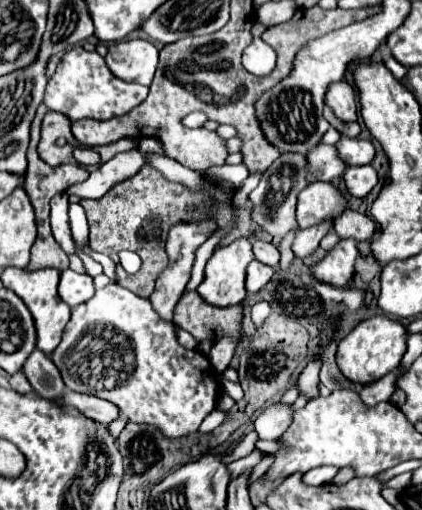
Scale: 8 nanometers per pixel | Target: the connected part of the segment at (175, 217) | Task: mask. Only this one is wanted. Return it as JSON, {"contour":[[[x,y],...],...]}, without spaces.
{"contour":[[[145,165],[137,175],[117,183],[113,189],[109,189],[109,193],[105,193],[101,199],[83,199],[81,205],[87,213],[87,221],[89,221],[89,245],[93,251],[99,251],[107,257],[111,257],[117,265],[119,265],[119,257],[117,253],[121,249],[127,249],[127,251],[135,251],[141,259],[143,259],[143,265],[139,269],[139,273],[135,275],[127,275],[125,271],[119,271],[117,267],[117,283],[121,287],[127,287],[131,289],[133,293],[141,295],[141,297],[149,297],[153,293],[153,287],[155,287],[155,281],[157,277],[161,275],[161,271],[167,267],[167,253],[165,253],[165,239],[167,239],[167,233],[169,233],[169,227],[177,225],[177,223],[193,223],[193,221],[201,221],[201,215],[197,217],[197,213],[189,213],[185,211],[185,207],[189,203],[197,203],[203,199],[207,191],[189,191],[189,187],[181,185],[181,183],[173,183],[169,179],[165,179],[165,175],[161,175],[161,171]]]}

